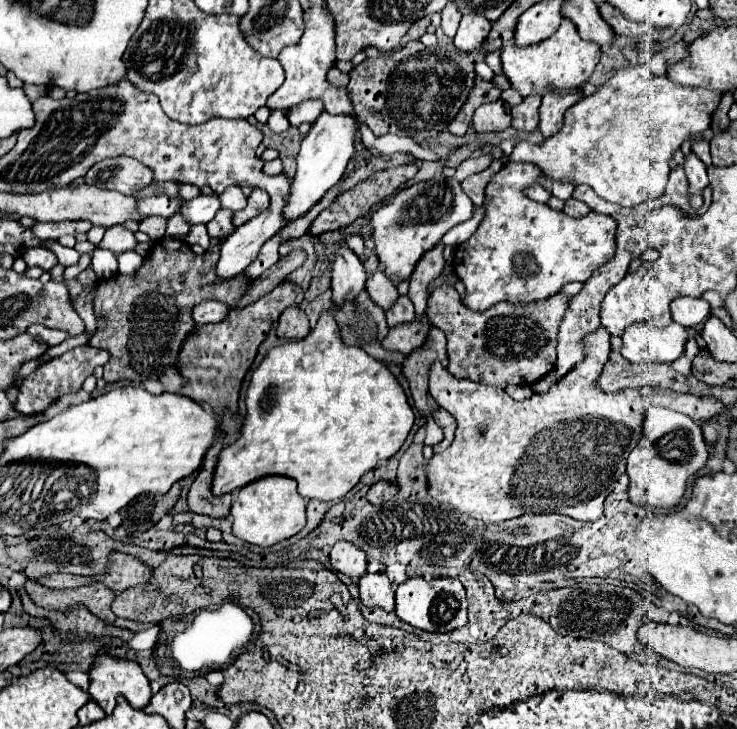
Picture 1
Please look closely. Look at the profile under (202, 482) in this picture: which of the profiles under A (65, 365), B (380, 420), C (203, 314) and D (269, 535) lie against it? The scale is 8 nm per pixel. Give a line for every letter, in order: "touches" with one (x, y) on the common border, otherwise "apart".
A: apart
B: touches (214, 492)
C: apart
D: touches (231, 505)

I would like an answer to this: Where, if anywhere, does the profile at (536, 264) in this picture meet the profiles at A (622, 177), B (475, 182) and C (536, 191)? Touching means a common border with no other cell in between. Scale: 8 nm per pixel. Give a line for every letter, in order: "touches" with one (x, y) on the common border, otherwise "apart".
A: touches (530, 164)
B: touches (489, 182)
C: touches (529, 197)

